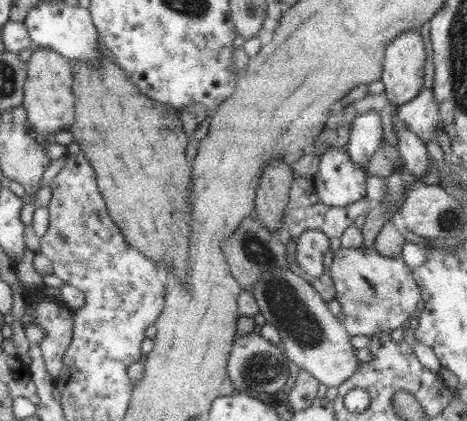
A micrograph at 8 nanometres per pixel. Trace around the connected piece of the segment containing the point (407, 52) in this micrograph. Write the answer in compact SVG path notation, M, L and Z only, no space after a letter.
M419 28L403 31L385 45L380 79L391 105L408 102L422 87L424 58Z

